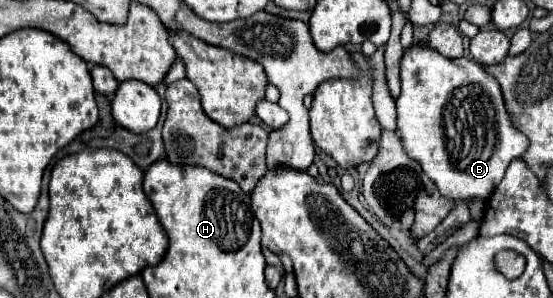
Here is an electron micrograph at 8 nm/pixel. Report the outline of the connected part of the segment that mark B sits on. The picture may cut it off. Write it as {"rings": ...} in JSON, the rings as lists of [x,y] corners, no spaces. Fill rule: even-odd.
{"rings":[[[425,45],[413,47],[401,59],[401,95],[397,97],[397,135],[401,139],[405,153],[421,165],[423,173],[437,185],[439,193],[455,201],[471,197],[487,199],[491,191],[495,191],[497,185],[501,183],[509,163],[513,159],[523,157],[529,147],[527,137],[521,131],[517,131],[511,121],[499,83],[493,77],[489,77],[479,63],[467,57],[447,59],[435,53],[433,49],[427,49]],[[447,103],[449,103],[449,115],[457,115],[457,141],[447,137],[447,127],[443,119]]]}

